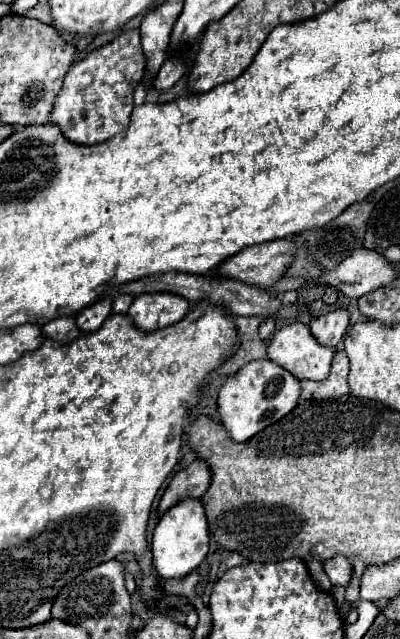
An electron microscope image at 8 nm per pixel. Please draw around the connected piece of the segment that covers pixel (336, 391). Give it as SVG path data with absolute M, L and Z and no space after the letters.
M338 350L332 360L330 376L322 382L302 380L302 398L304 400L328 400L328 398L340 398L348 394L348 354L344 350Z

